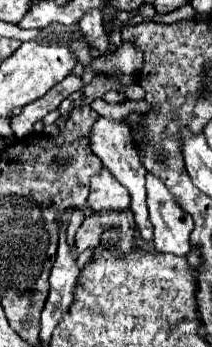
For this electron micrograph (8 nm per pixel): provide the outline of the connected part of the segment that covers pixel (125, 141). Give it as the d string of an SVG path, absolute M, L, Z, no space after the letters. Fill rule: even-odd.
M99 117L91 131L91 149L103 161L103 167L107 167L117 177L117 181L127 187L127 191L131 193L131 211L135 215L135 223L141 231L141 237L145 241L153 241L153 227L149 223L149 215L147 215L147 207L145 207L145 173L147 171L139 159L139 151L133 143L131 131L125 125L125 121L113 121L113 119Z

